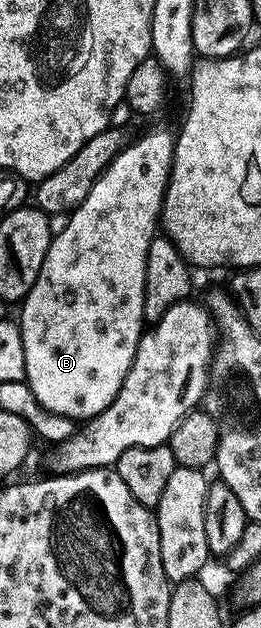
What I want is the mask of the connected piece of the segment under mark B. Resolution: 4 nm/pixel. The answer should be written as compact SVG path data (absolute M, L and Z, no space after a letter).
M154 129L143 137L138 137L134 142L123 144L122 150L115 155L112 163L99 177L94 180L86 198L74 209L73 213L65 218L66 226L55 232L50 238L48 255L44 255L44 263L40 267L40 275L36 275L36 283L28 291L28 295L20 302L22 308L22 325L20 321L20 332L24 343L24 363L26 372L24 380L26 385L36 395L36 399L47 409L56 415L64 415L72 418L75 423L85 422L91 417L100 415L116 399L128 371L132 367L132 359L136 355L136 347L140 343L144 332L144 275L148 263L148 247L152 239L159 232L160 218L162 215L162 204L166 188L170 182L170 168L174 162L174 143L176 137L173 132L166 129Z

